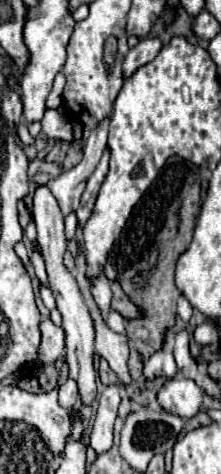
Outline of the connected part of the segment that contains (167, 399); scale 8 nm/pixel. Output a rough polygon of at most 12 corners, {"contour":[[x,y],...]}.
{"contour":[[171,379],[157,401],[167,413],[191,419],[201,411],[203,389]]}

